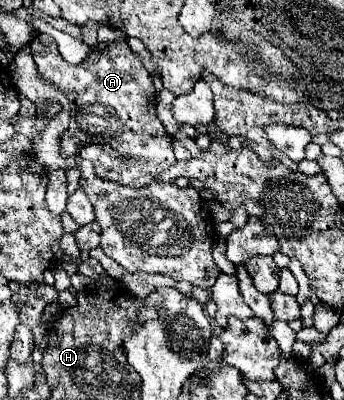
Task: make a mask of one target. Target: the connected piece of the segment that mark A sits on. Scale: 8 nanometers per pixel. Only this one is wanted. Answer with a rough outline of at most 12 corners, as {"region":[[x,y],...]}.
{"region":[[43,33],[39,75],[71,103],[61,155],[103,143],[127,159],[177,163],[153,79],[125,41],[93,67]]}

